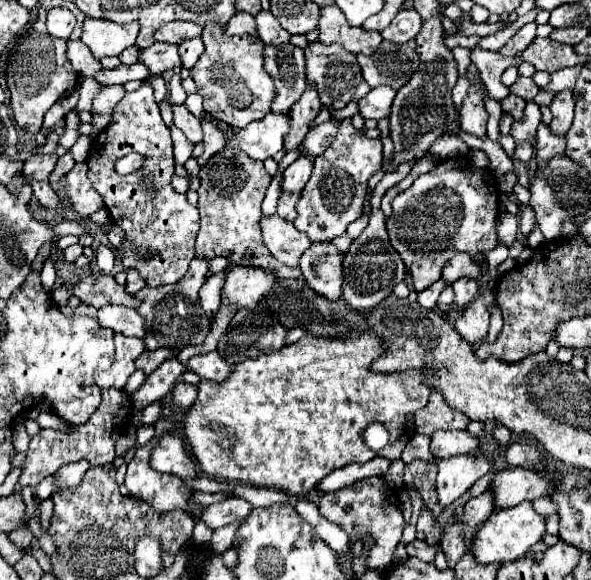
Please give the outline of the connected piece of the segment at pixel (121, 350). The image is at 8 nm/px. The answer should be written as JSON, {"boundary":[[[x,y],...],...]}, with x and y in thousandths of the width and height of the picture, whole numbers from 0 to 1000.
{"boundary":[[[195,574],[195,622],[181,640],[161,643],[161,660],[168,671],[208,671],[222,643],[228,640],[228,619],[245,605],[242,584],[212,581]]]}

